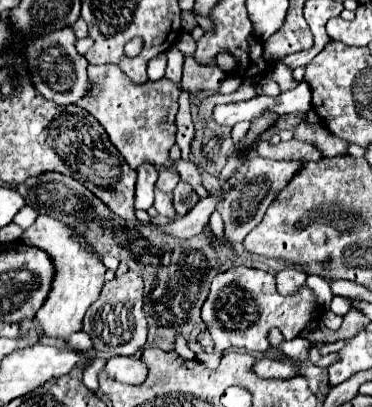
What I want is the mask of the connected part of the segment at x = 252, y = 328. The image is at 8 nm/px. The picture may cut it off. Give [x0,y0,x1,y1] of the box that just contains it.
[202,266,320,352]

